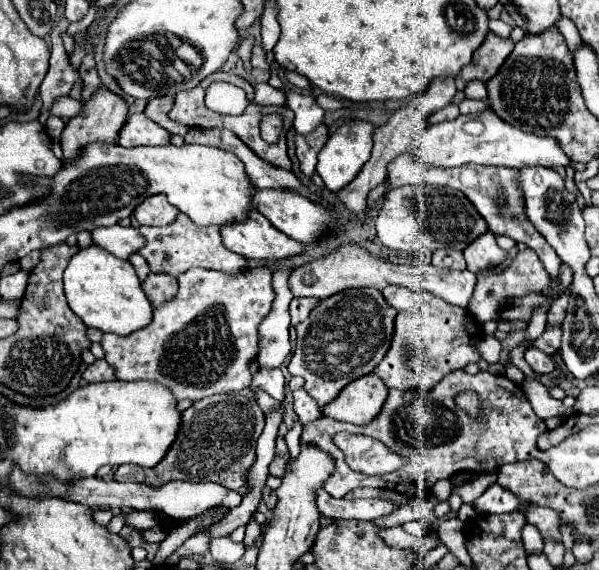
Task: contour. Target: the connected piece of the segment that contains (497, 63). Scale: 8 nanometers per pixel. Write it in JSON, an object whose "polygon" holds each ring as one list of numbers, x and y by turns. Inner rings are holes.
{"polygon":[[489,31,483,45,475,51,473,61,459,71,459,75,455,79,457,89,463,91,463,87,473,79,489,81,499,71,499,67,503,65,503,61,509,57,511,51,513,51,513,39,511,37,503,39,503,37]]}

